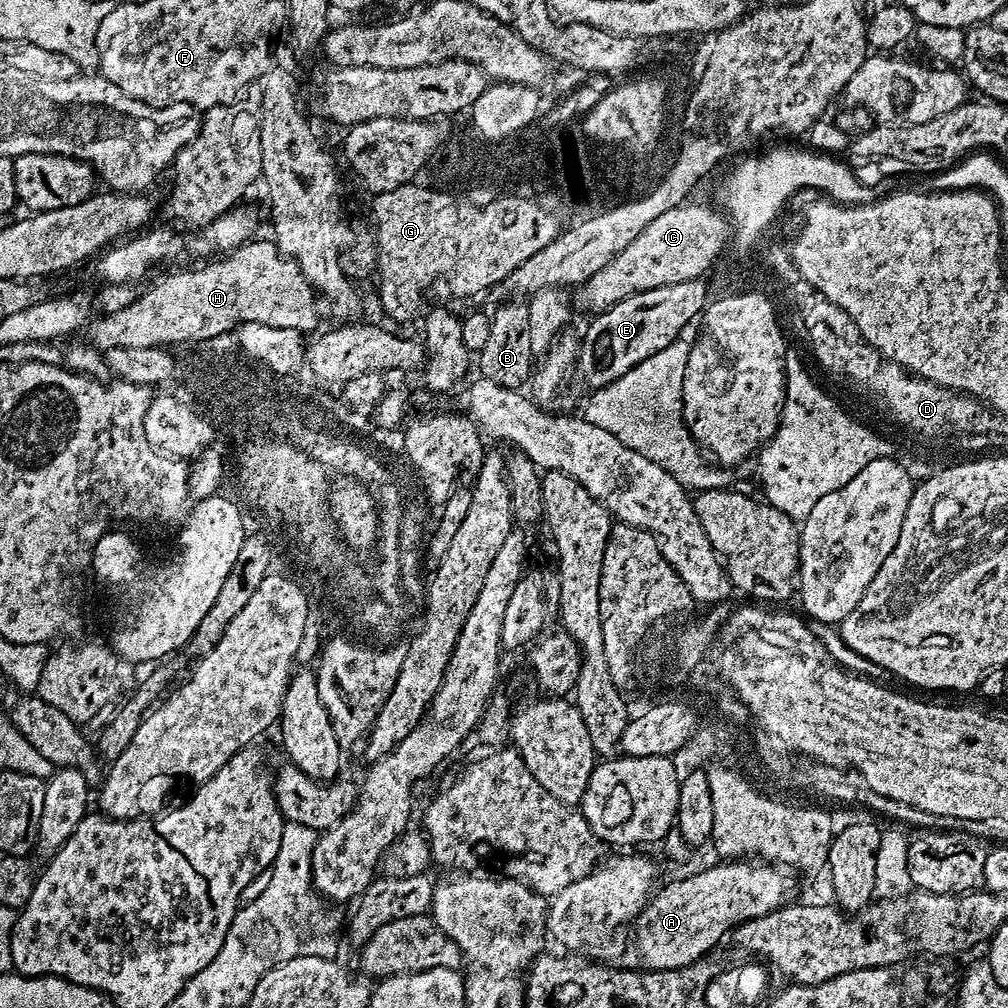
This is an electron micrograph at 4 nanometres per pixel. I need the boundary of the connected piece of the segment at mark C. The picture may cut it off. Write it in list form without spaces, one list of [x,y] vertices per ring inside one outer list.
[[[692,203],[671,208],[650,222],[606,267],[598,270],[585,284],[577,285],[572,294],[573,305],[597,316],[635,293],[707,275],[727,245],[730,226],[719,209]]]

